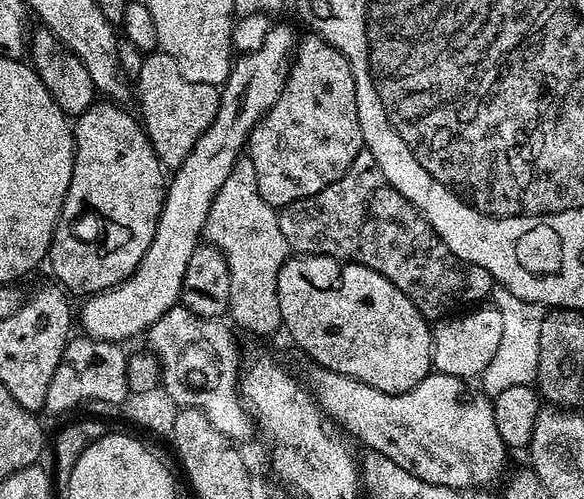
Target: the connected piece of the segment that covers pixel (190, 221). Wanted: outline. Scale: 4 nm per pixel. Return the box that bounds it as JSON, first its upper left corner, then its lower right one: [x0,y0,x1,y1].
[79,24,299,342]

